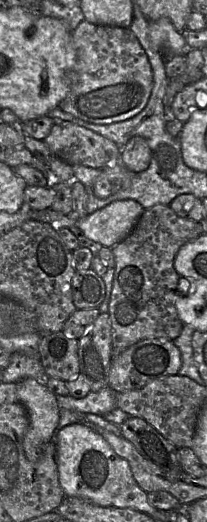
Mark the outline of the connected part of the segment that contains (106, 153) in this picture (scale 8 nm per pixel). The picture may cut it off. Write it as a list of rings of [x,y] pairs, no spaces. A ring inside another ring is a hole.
[[[55,121],[43,141],[54,156],[90,168],[104,168],[119,152],[113,141],[68,121]]]

